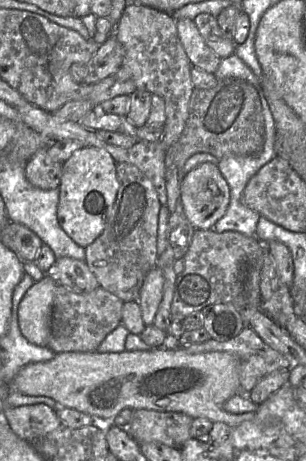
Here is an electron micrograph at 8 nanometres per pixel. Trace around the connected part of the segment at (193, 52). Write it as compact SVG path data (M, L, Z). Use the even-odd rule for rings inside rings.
M188 18L179 19L176 26L179 40L192 67L215 74L221 59L206 45L194 21Z

